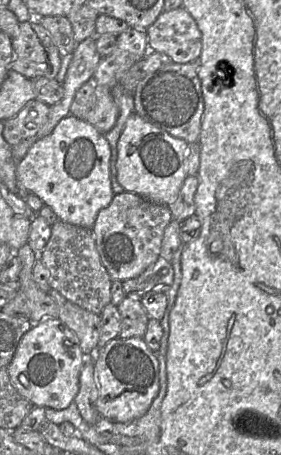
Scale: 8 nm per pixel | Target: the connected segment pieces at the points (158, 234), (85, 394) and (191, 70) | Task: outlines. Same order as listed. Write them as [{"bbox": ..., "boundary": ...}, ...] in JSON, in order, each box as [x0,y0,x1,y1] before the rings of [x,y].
[{"bbox":[92,191,171,281],"boundary":[[[127,191],[114,195],[110,205],[99,211],[92,228],[101,261],[112,281],[134,278],[157,261],[165,229],[171,220],[169,206]]]},{"bbox":[74,354,101,425],"boundary":[[[83,354],[83,366],[79,375],[79,391],[74,398],[74,403],[76,404],[81,417],[90,425],[96,424],[101,415],[96,407],[97,398],[99,395],[96,380],[95,380],[95,364],[90,360],[91,355]]]},{"bbox":[134,61,204,144],"boundary":[[[198,61],[170,62],[157,71],[146,74],[134,91],[134,112],[153,126],[188,144],[199,141],[204,100],[198,76]]]}]

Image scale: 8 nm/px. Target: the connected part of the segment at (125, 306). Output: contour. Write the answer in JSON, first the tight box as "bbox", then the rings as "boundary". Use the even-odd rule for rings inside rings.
{"bbox":[117,297,150,339],"boundary":[[[125,297],[117,306],[120,314],[119,336],[123,339],[144,336],[150,319],[141,299]]]}

